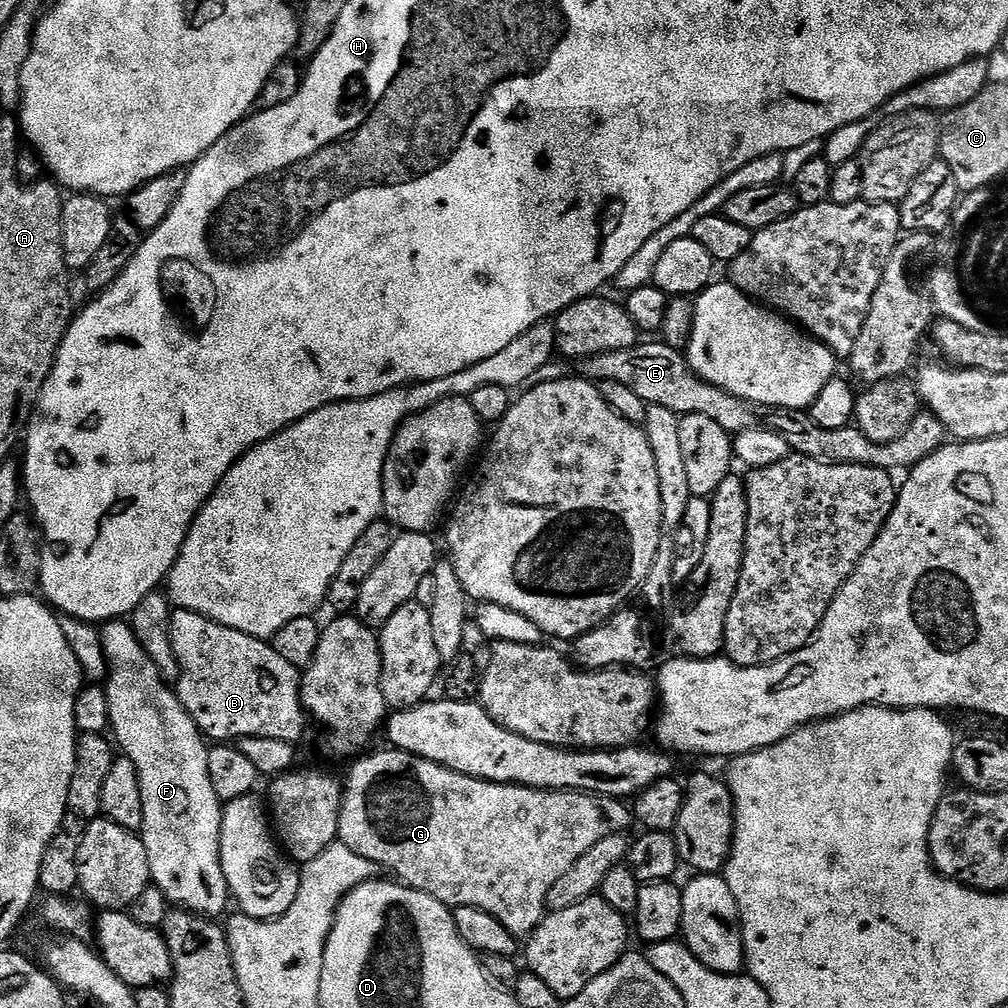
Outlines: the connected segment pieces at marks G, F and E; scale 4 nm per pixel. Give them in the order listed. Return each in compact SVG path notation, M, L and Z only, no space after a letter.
M387 751L376 752L373 756L364 754L351 761L352 769L349 770L348 777L343 777L342 780L339 843L350 846L354 854L374 862L381 869L389 868L393 877L399 878L409 888L430 894L449 910L474 906L478 910L486 910L486 914L494 914L494 918L498 918L498 922L502 922L502 926L506 926L506 930L510 930L510 934L517 938L531 936L533 930L544 921L550 886L554 886L554 882L558 882L558 878L562 878L562 874L566 874L566 870L570 870L570 866L574 866L574 862L578 862L578 858L582 858L590 846L602 842L602 838L615 832L627 833L628 827L633 827L634 824L631 807L623 799L614 796L595 796L589 792L550 792L547 788L523 788L521 784L495 784L489 780L458 774L440 764L411 756L409 752Z
M118 619L105 623L99 631L108 664L110 732L115 743L124 747L123 755L134 762L142 786L142 826L138 835L146 846L151 883L162 892L169 905L193 912L195 916L223 917L229 911L228 904L230 908L230 893L220 861L222 802L210 783L206 737L182 706L179 696L160 675L158 666L154 666L154 658L142 650L142 642L138 642L131 623Z
M637 342L632 348L607 352L597 356L587 356L579 361L579 375L593 382L622 382L638 398L649 404L666 406L666 410L674 410L677 416L690 414L706 414L706 418L718 422L722 430L730 434L745 432L761 423L757 405L748 400L738 398L734 394L722 391L718 386L706 382L688 365L688 357L683 351L676 351L663 342L644 344Z

